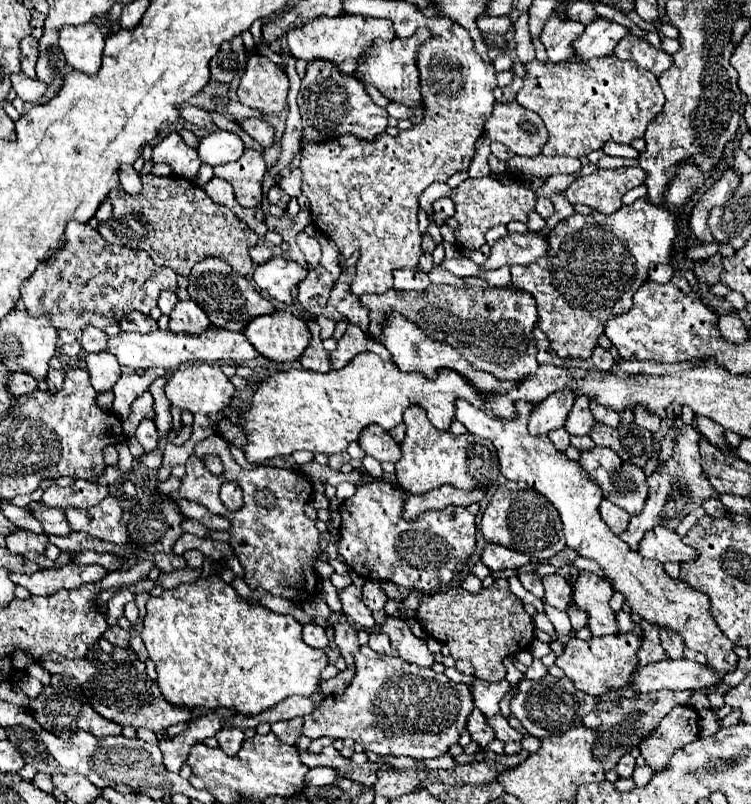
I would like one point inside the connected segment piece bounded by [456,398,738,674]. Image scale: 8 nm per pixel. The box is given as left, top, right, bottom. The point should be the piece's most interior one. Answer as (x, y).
(668, 603)

